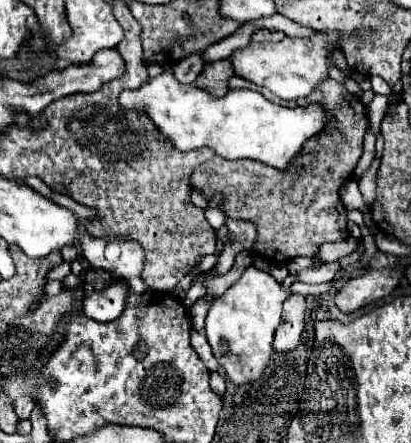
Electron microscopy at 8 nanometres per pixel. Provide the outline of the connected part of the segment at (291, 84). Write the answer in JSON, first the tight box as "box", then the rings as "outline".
{"box":[232,31,362,99],"outline":[[[328,31],[328,33],[314,33],[304,39],[296,37],[284,37],[278,43],[252,43],[244,49],[236,49],[232,53],[232,63],[236,75],[242,75],[244,79],[250,79],[252,83],[268,87],[272,93],[276,93],[282,99],[298,99],[310,95],[318,83],[326,81],[330,75],[330,69],[334,67],[332,51],[342,49],[344,39],[362,39],[358,33],[342,35],[340,31]]]}

